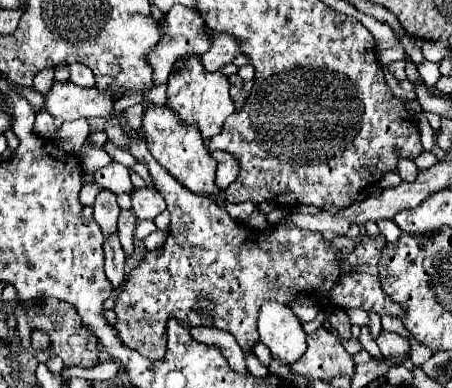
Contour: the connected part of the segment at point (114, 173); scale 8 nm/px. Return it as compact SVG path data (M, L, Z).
M109 163L107 167L99 169L95 173L95 181L101 187L113 191L115 195L133 189L133 183L131 183L131 177L129 177L129 169L125 165L121 165L121 163Z

